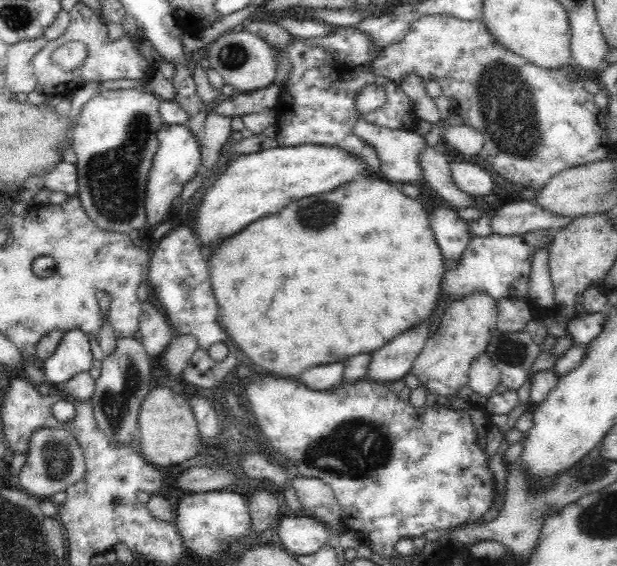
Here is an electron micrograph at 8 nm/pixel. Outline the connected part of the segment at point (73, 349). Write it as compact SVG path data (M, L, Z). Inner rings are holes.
M80 329L64 331L56 351L40 364L49 383L66 383L76 373L88 372L92 367L90 339Z

